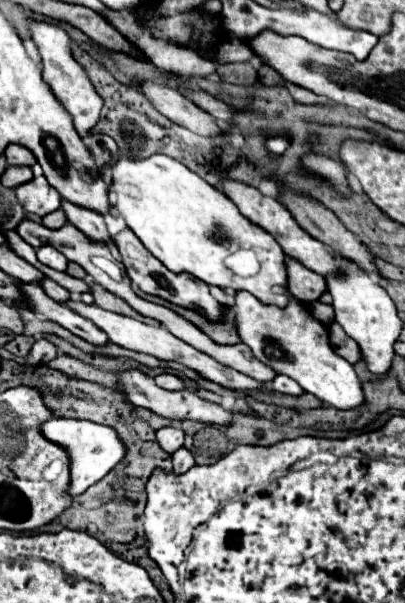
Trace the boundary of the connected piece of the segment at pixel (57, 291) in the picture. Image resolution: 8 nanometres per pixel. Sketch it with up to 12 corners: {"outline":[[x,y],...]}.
{"outline":[[44,278],[40,282],[52,300],[64,302],[70,298],[60,284],[54,284],[54,280]]}

